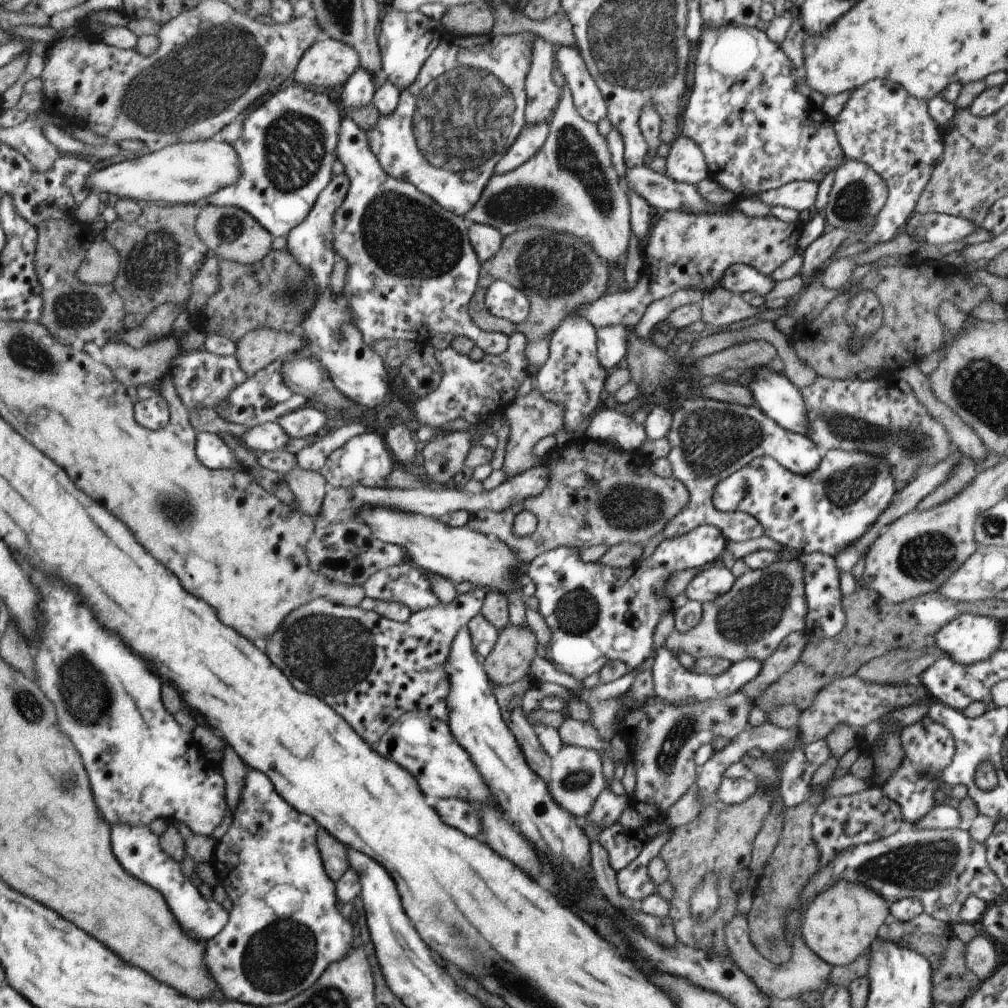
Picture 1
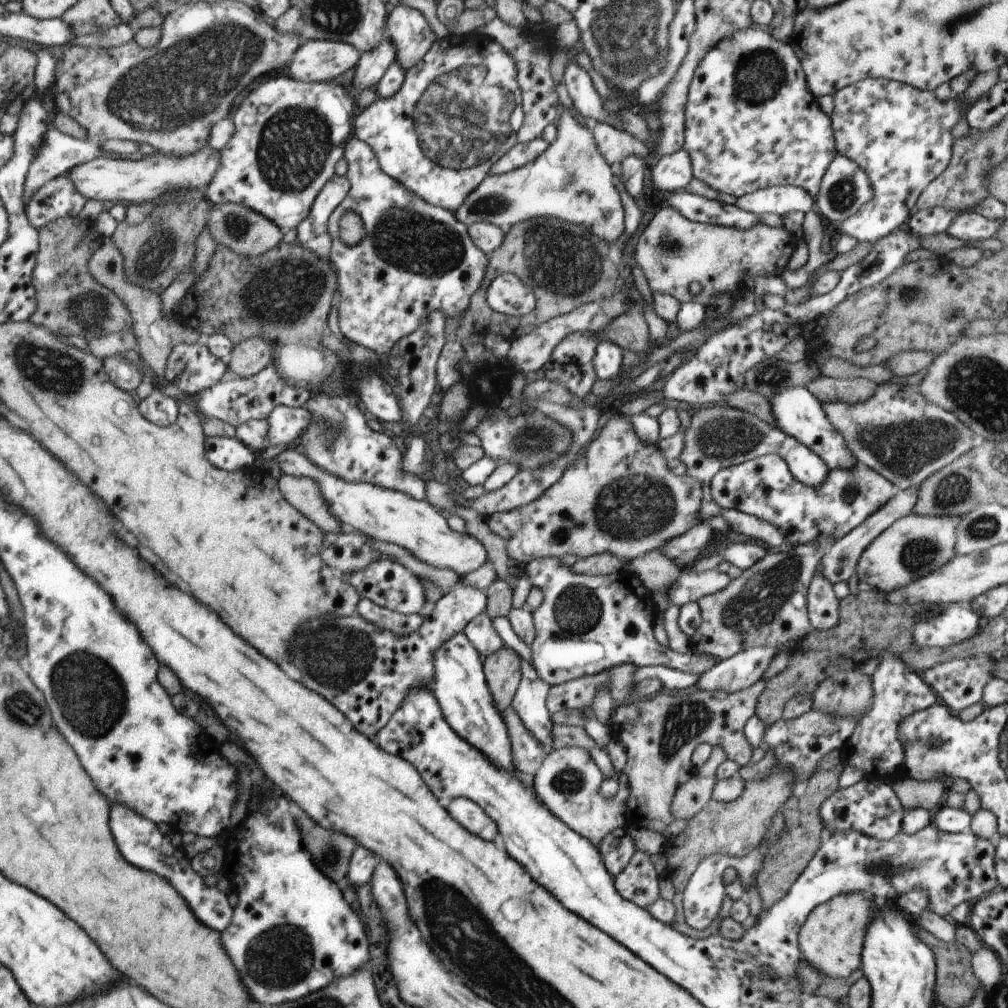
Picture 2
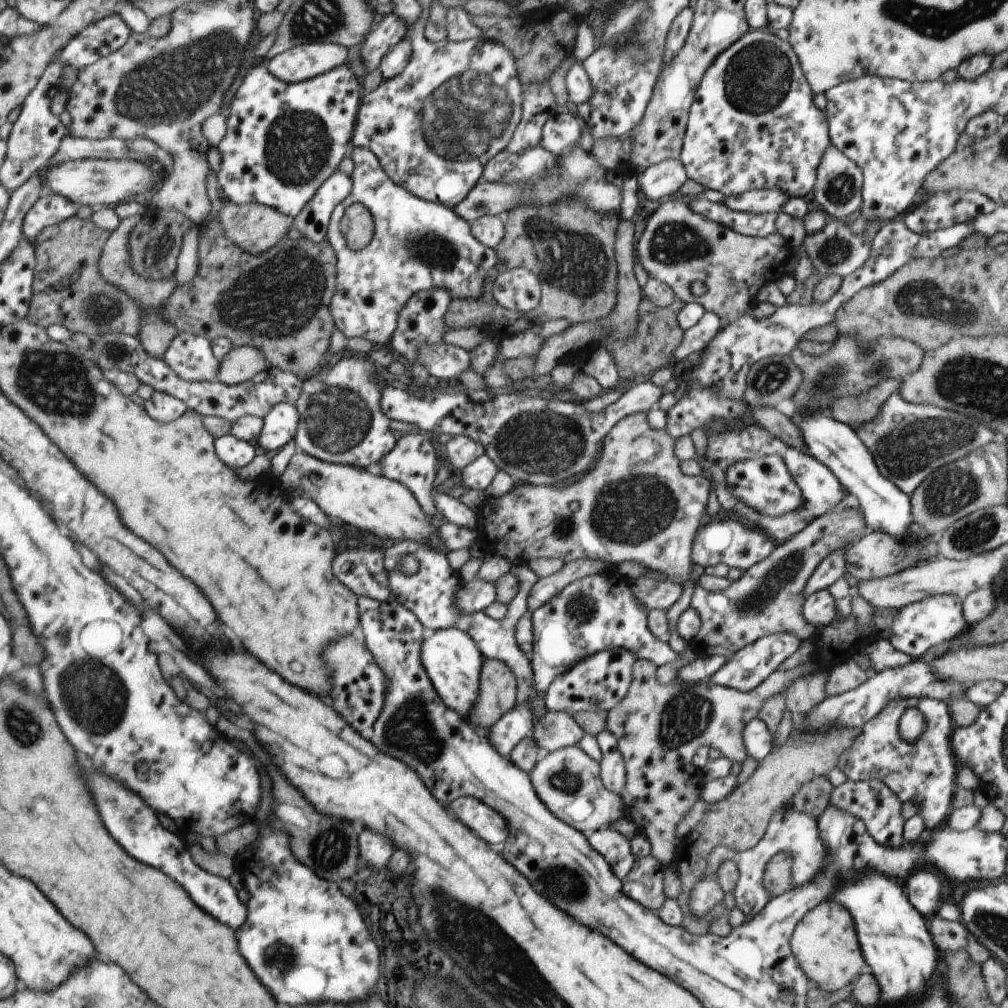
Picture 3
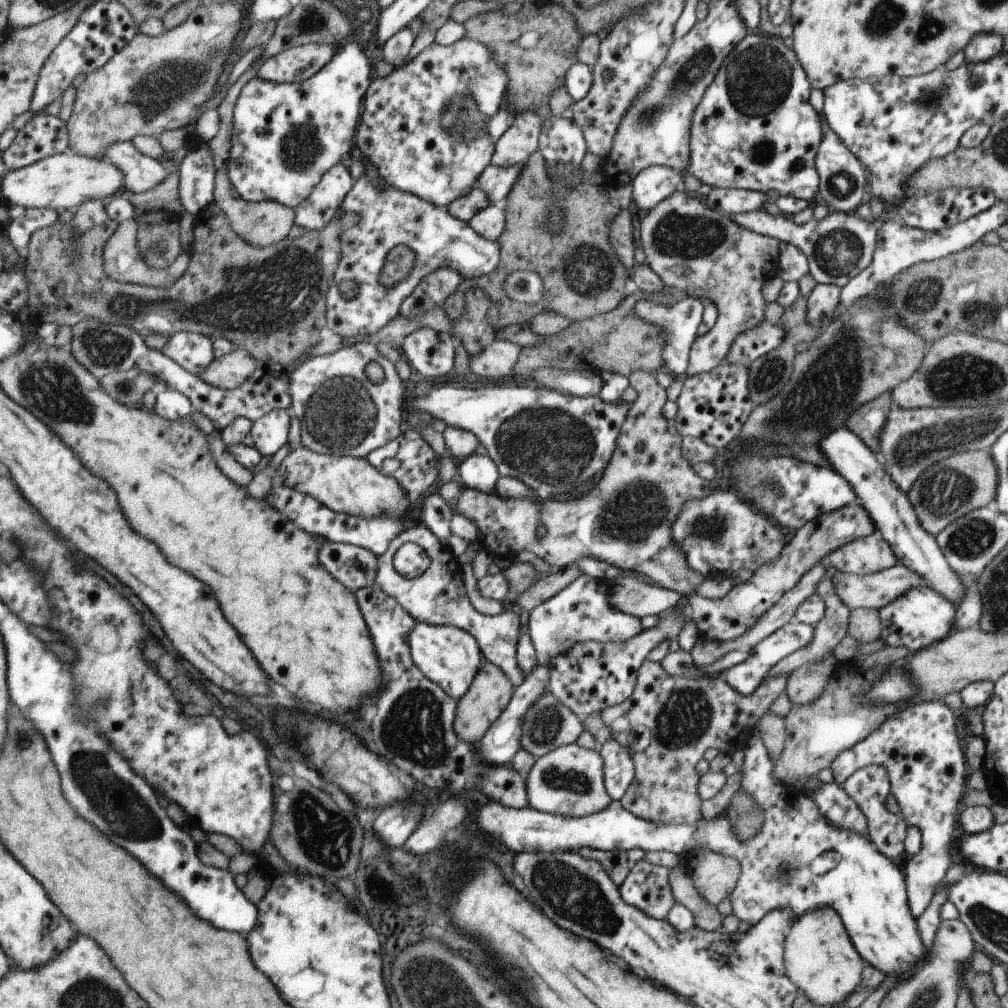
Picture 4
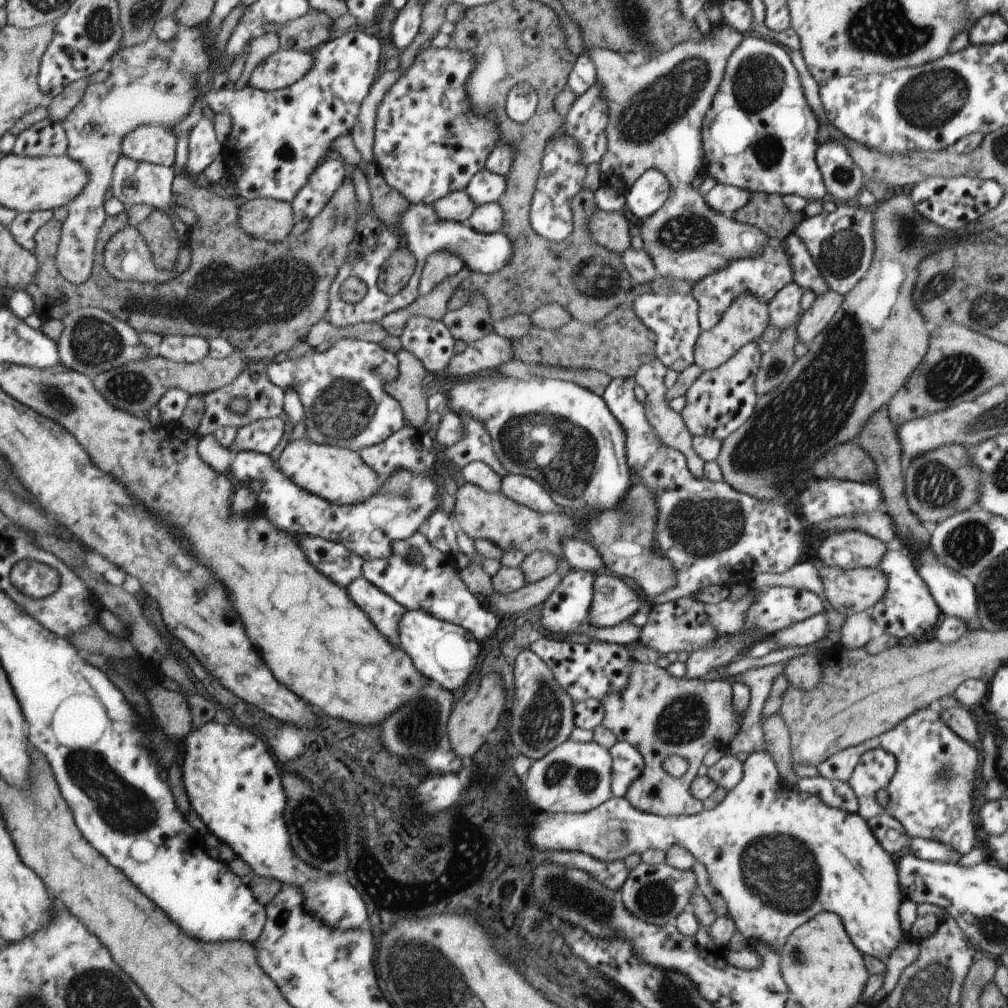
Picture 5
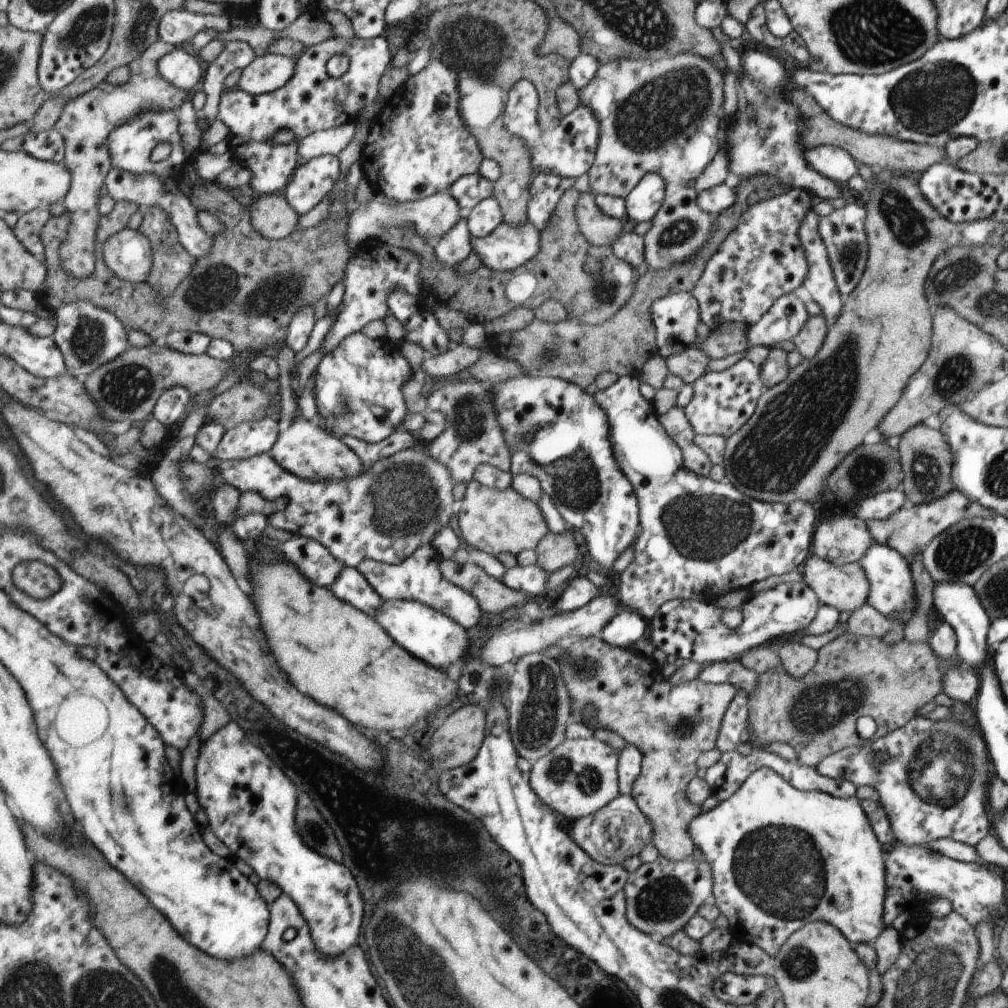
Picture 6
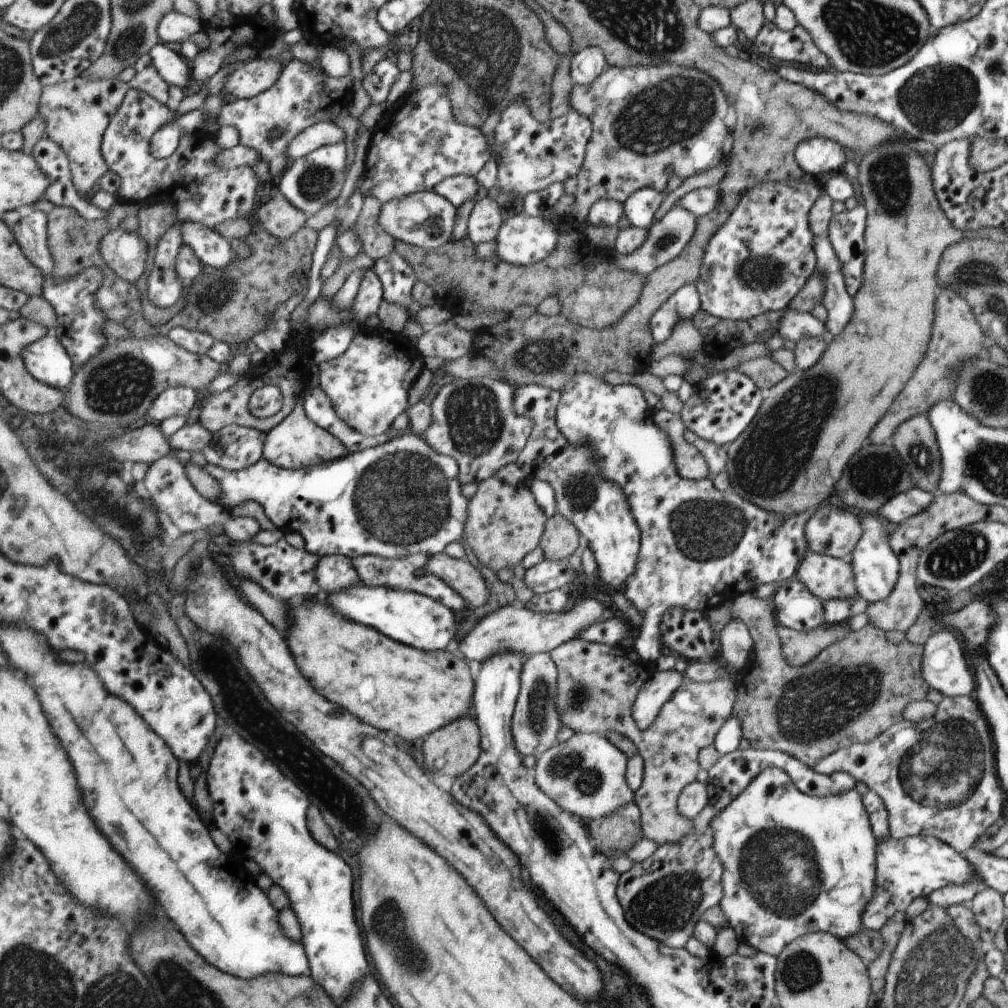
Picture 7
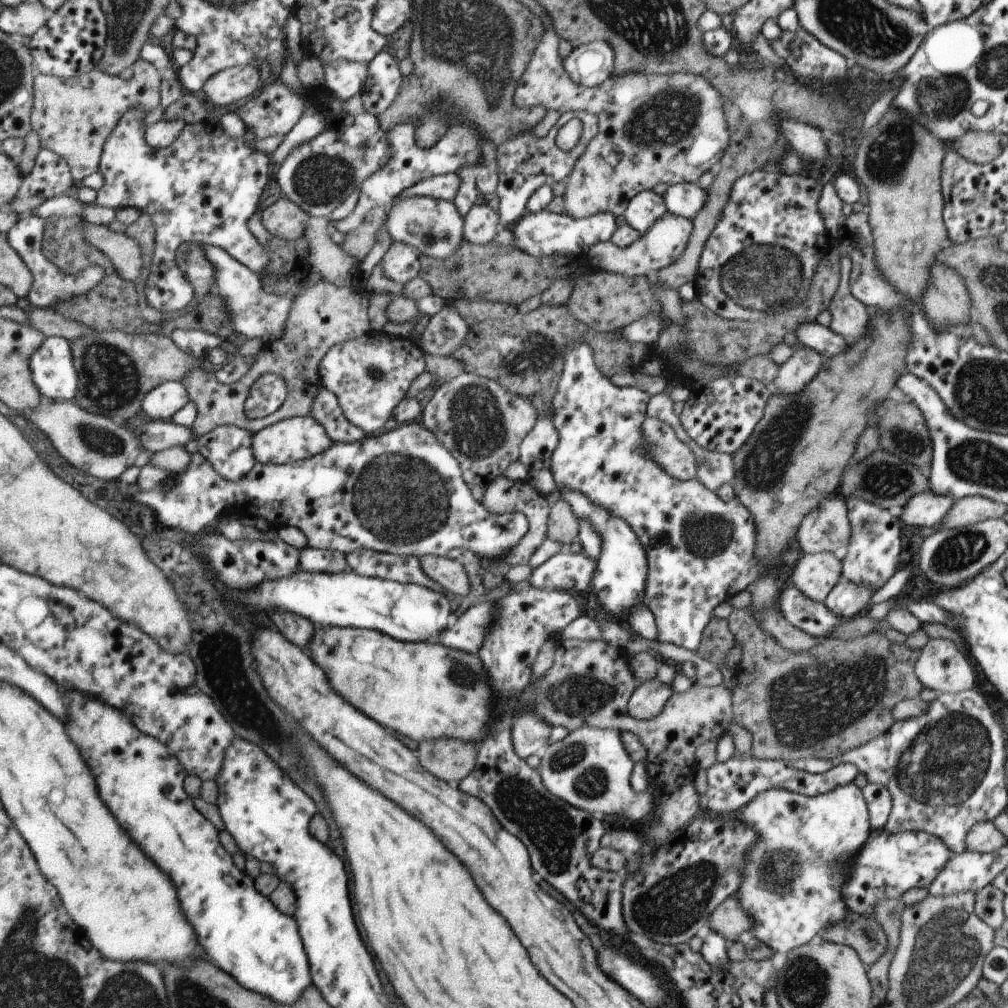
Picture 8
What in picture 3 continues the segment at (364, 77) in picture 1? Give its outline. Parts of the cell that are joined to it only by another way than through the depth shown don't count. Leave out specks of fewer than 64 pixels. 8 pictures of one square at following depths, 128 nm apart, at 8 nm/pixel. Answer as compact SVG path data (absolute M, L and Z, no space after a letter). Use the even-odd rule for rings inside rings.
M392 12L384 15L382 22L368 34L360 50L361 60L367 73L379 69L383 55L405 38L406 28L404 22Z

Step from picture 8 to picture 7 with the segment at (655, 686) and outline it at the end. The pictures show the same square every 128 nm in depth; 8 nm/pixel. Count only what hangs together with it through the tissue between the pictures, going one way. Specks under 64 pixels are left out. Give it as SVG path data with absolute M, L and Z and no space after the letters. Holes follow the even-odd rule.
M671 669L666 672L656 672L643 682L643 687L639 688L638 696L635 696L631 708L631 716L639 728L645 729L653 724L659 708L667 703L684 680L682 674Z

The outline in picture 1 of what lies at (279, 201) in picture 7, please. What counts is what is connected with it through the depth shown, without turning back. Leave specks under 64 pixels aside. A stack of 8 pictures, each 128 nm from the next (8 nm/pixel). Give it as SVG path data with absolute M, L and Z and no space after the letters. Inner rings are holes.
M203 204L197 225L198 235L219 260L242 265L254 265L263 260L273 248L275 238L263 225L246 210L237 207L220 207Z

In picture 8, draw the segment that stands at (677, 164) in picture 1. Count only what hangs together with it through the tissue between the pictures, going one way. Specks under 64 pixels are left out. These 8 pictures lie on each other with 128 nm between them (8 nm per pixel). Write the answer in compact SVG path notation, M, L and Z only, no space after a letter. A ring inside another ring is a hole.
M644 190L630 200L623 218L627 225L644 234L664 214L666 205L662 196L652 190Z

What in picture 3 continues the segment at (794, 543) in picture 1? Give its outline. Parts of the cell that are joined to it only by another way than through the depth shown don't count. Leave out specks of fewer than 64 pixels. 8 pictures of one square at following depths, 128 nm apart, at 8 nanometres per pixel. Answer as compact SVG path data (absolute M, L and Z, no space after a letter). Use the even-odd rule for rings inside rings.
M777 455L757 459L743 459L726 468L726 489L736 501L742 502L759 514L776 517L800 509L804 500L798 484L788 472L784 460Z

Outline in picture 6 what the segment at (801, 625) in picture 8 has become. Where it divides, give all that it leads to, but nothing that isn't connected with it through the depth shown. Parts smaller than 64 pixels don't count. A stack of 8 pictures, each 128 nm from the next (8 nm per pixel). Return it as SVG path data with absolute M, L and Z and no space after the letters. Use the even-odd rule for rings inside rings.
M802 581L779 583L769 590L756 589L737 608L741 612L740 621L738 627L731 630L714 615L707 601L671 599L649 620L649 640L666 656L676 656L679 663L693 660L703 666L729 660L729 656L737 658L742 652L766 645L779 636L803 633L820 605L815 593Z

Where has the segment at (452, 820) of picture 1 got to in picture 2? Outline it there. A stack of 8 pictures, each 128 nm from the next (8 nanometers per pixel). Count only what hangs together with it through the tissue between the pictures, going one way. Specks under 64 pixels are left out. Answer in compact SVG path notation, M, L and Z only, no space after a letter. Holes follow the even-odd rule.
M455 798L445 808L455 816L455 820L459 820L459 824L463 824L463 828L467 828L467 832L475 832L475 836L483 836L483 840L491 840L495 836L495 824L471 800Z

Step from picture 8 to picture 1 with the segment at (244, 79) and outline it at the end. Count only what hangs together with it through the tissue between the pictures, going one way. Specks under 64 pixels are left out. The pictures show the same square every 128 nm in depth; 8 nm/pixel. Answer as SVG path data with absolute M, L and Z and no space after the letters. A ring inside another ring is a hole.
M329 36L320 38L299 62L293 79L305 86L345 86L361 65L358 51Z

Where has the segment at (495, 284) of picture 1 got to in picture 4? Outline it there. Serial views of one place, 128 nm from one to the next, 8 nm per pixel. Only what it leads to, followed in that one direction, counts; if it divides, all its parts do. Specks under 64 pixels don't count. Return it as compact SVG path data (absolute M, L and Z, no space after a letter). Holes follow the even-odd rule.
M515 269L502 282L502 289L509 300L534 305L542 297L542 280L529 269Z

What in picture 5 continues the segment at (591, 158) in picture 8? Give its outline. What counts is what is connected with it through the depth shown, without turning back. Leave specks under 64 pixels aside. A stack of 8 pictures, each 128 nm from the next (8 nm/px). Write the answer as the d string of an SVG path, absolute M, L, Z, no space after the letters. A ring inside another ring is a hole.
M721 20L700 39L684 40L669 50L639 61L597 47L586 46L583 51L597 70L596 82L602 86L602 96L608 104L608 121L604 128L606 149L598 162L600 184L625 194L647 169L657 169L671 183L670 198L653 215L644 219L640 227L642 249L651 259L658 276L694 284L714 271L729 267L736 260L757 258L766 246L767 236L761 229L715 212L706 204L703 194L691 186L695 175L702 174L704 170L700 130L705 111L713 106L714 94L722 82L723 68L726 68L725 62L737 50L742 39L742 33Z

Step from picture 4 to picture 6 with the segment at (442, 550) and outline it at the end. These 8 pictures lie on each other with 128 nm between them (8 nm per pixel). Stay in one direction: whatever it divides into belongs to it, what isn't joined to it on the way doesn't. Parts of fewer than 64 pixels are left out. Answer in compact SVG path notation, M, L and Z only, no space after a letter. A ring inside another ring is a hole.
M423 544L415 548L415 552L400 564L389 565L364 559L362 563L357 564L356 570L383 601L419 601L446 614L451 620L463 625L463 628L471 628L477 624L481 614L478 602L473 596L441 576L438 568L440 560L439 554L430 544Z

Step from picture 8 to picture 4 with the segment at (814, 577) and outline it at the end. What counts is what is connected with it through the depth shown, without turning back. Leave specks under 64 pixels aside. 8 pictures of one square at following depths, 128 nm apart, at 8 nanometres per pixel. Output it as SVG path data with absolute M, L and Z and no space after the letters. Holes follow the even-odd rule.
M901 563L885 571L863 576L831 570L829 578L834 582L836 593L849 611L856 608L879 610L912 588L928 586L928 582L922 576L919 576L915 571L908 569L906 565Z

